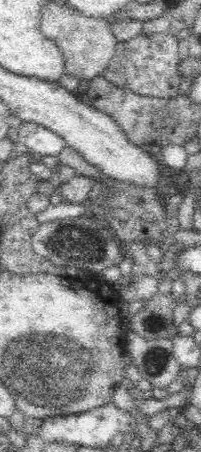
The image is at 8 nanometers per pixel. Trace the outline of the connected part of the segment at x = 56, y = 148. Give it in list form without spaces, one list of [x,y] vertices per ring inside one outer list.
[[[22,122],[17,130],[16,141],[26,145],[29,154],[58,156],[66,147],[63,137],[35,122]]]

